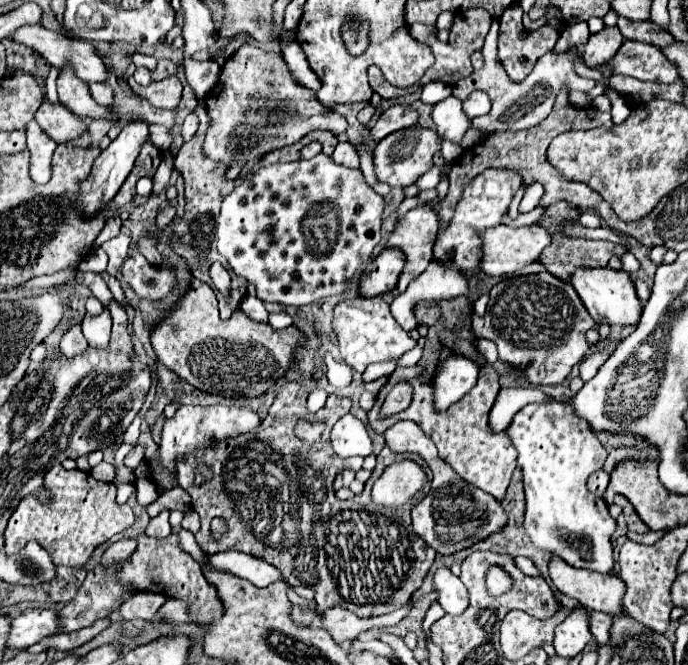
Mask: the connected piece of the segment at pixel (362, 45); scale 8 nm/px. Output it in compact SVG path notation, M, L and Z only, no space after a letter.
M352 20L342 26L342 38L349 53L353 56L361 55L369 44L368 38L369 23L360 22L359 20Z

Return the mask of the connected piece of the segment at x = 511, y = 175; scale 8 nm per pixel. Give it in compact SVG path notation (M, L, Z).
M486 169L484 173L474 177L472 183L464 189L448 227L444 231L438 231L436 243L432 247L432 259L438 263L452 263L460 271L478 267L478 261L482 257L482 241L478 237L478 231L500 225L502 215L508 211L508 205L520 187L520 175L508 169Z

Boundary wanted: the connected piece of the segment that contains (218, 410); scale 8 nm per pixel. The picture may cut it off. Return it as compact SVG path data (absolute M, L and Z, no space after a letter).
M182 405L172 419L164 421L162 429L162 443L158 447L158 459L150 461L152 467L160 465L164 471L172 473L176 471L176 457L184 453L194 453L194 449L208 445L210 441L222 441L234 435L242 435L244 431L256 429L260 423L258 413L254 413L250 407L226 407L226 405Z

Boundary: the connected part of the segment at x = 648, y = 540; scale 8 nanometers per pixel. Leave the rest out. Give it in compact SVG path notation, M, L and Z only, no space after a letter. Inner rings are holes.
M632 531L626 533L626 537L628 537L630 541L642 543L642 545L654 545L662 535L664 535L664 531L648 531L648 533L644 533L644 535L640 535L640 533L632 533Z

